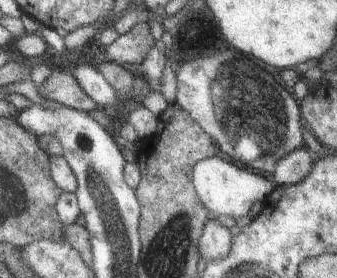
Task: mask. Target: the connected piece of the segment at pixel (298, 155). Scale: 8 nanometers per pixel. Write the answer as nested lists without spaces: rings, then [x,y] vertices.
[[[299,148],[283,156],[283,160],[279,160],[275,170],[271,172],[271,178],[277,182],[277,186],[295,186],[303,182],[311,170],[313,170],[313,158],[309,156],[307,150]]]

